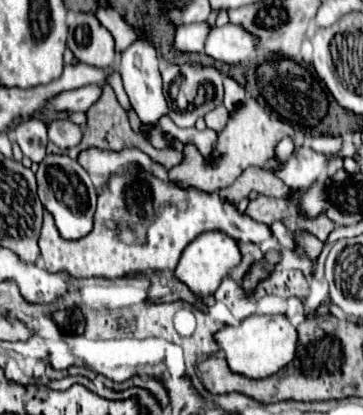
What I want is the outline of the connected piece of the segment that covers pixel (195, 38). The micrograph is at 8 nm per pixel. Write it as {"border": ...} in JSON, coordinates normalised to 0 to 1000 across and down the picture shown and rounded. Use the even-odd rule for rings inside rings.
{"border":[[[529,55],[485,70],[474,113],[496,128],[551,128],[562,118],[562,99],[579,65],[567,55]]]}

